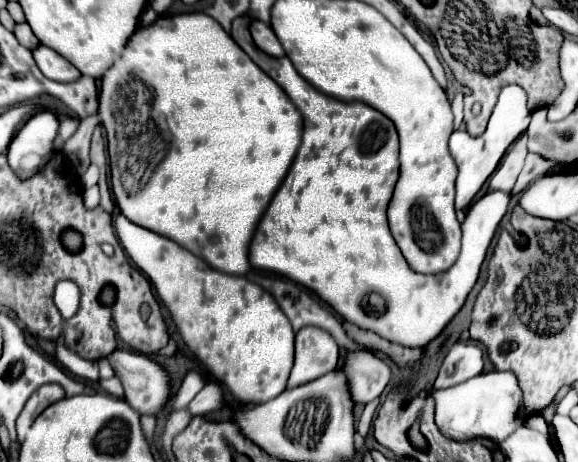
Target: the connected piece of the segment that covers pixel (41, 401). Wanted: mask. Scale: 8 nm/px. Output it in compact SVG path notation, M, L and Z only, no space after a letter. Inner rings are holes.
M45 384L39 390L35 390L31 394L31 398L27 400L27 404L23 406L19 418L17 418L17 440L23 442L29 426L35 420L35 416L39 416L49 404L61 400L63 396L65 396L65 392L63 392L63 388L59 384Z

